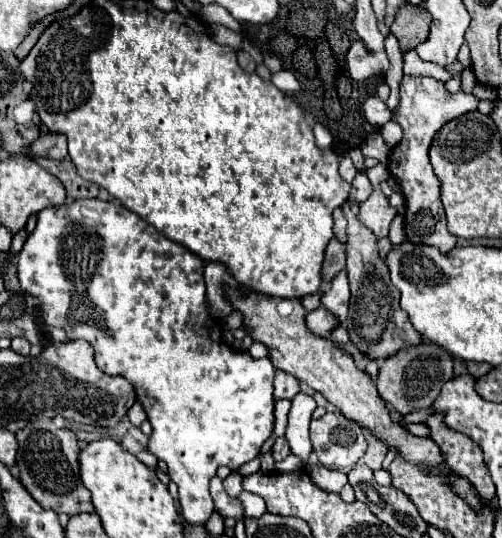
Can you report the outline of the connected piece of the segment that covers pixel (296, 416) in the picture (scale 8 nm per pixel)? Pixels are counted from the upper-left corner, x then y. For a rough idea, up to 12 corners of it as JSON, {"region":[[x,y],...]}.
{"region":[[297,393],[291,399],[285,439],[291,453],[307,463],[315,401]]}

